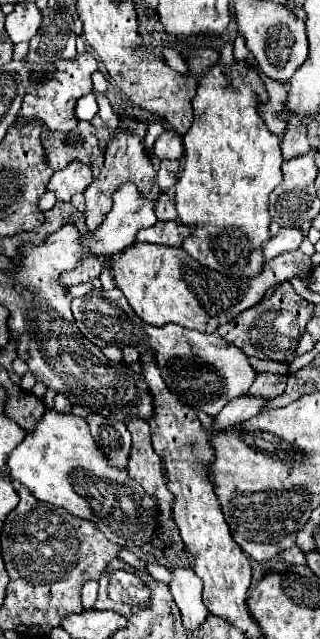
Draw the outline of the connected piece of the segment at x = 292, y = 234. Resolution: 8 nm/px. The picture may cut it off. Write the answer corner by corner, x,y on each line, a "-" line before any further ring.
281,228
277,236
269,238
269,240
261,246
261,250
263,250
263,256
265,256
267,260
271,260
271,258
275,258
275,256
279,256
279,254
283,254
283,252
297,250
299,244
301,244
301,240
303,240
301,230
297,230
297,228

